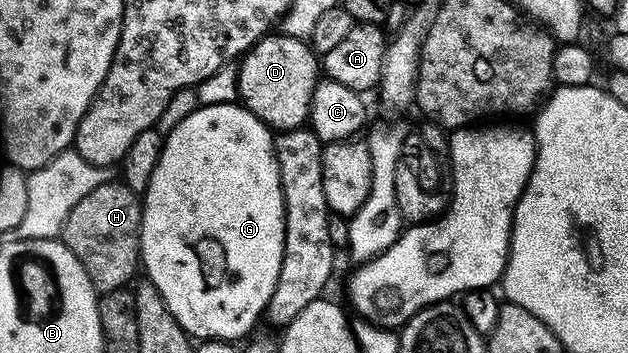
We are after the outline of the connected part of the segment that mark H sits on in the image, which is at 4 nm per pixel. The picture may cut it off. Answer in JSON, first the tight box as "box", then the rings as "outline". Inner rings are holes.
{"box":[60,180,142,295],"outline":[[[106,180],[79,200],[61,229],[60,241],[71,248],[83,268],[87,268],[87,276],[91,276],[98,295],[126,289],[134,281],[133,273],[139,270],[141,261],[142,205],[139,195],[131,192],[124,182]]]}

